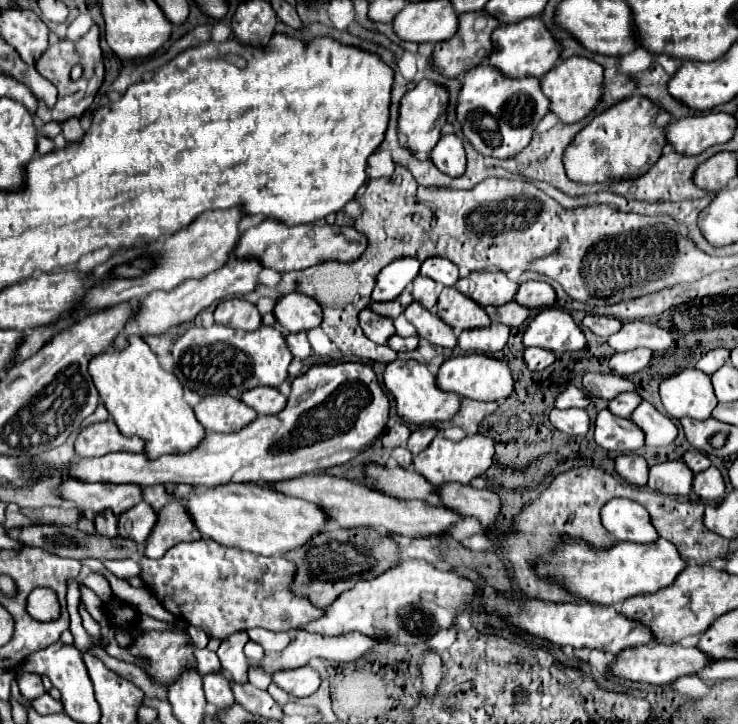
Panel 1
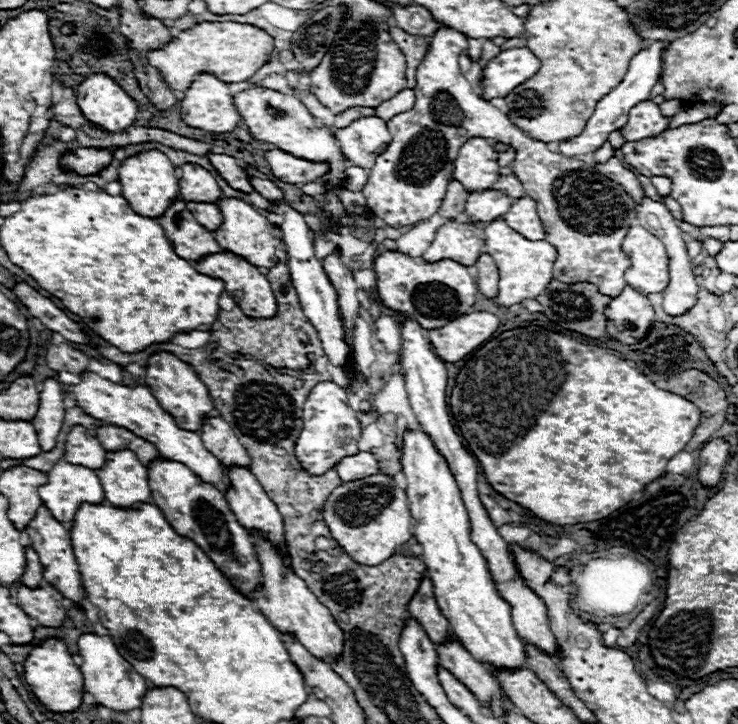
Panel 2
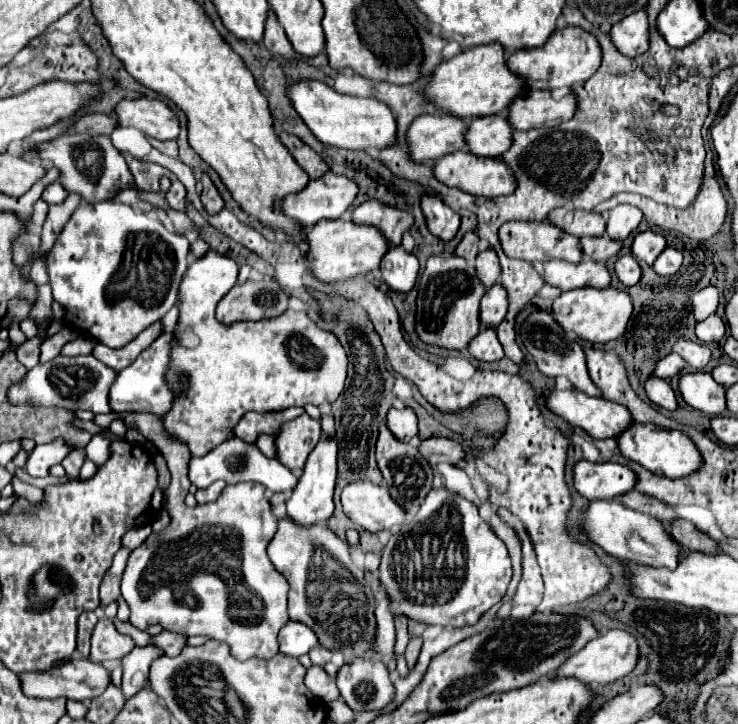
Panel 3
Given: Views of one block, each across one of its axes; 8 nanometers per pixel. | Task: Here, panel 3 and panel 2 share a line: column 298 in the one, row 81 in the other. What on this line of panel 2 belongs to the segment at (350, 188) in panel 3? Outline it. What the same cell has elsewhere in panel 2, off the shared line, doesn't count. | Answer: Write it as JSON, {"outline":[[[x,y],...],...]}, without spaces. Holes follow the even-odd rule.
{"outline":[[[208,72],[196,74],[190,88],[182,96],[184,96],[180,100],[182,120],[186,120],[186,124],[190,124],[194,128],[200,128],[206,132],[232,132],[240,122],[240,114],[234,106],[230,86],[222,80],[218,80],[214,74],[208,74]]]}

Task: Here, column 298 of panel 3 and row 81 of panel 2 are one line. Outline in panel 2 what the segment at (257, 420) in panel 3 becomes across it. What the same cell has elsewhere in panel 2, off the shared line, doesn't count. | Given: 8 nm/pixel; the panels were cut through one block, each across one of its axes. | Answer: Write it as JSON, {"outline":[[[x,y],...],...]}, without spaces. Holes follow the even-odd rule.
{"outline":[[[392,26],[390,34],[392,34],[392,40],[398,44],[398,48],[402,48],[402,54],[408,56],[406,58],[408,60],[406,78],[408,78],[408,88],[414,88],[414,84],[416,84],[416,68],[422,62],[426,50],[428,50],[428,44],[426,44],[424,38],[410,36],[404,30],[400,30],[398,26]]]}

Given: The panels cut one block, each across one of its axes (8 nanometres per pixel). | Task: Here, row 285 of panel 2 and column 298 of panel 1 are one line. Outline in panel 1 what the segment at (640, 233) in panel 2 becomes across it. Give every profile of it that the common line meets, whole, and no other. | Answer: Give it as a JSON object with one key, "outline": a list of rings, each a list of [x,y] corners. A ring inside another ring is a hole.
{"outline":[[[296,630],[294,640],[282,650],[278,652],[278,658],[272,656],[264,656],[260,662],[260,668],[270,676],[278,670],[292,670],[292,668],[300,668],[306,666],[312,658],[324,658],[324,660],[332,660],[332,662],[354,662],[358,658],[362,658],[370,648],[378,646],[382,640],[380,638],[368,638],[364,634],[340,634],[340,636],[328,636],[328,634],[310,634],[308,630]]]}

